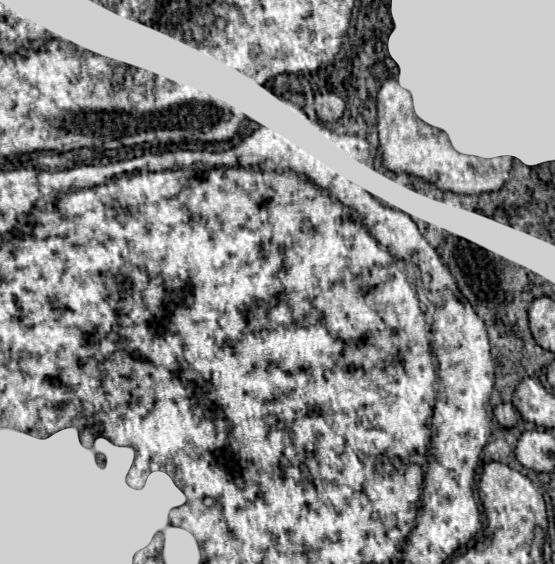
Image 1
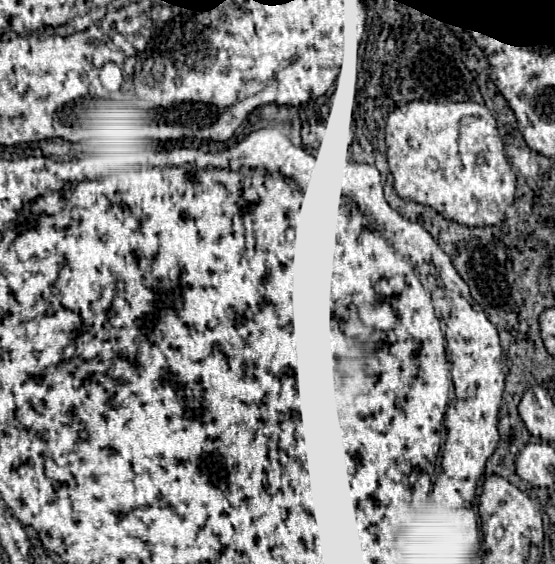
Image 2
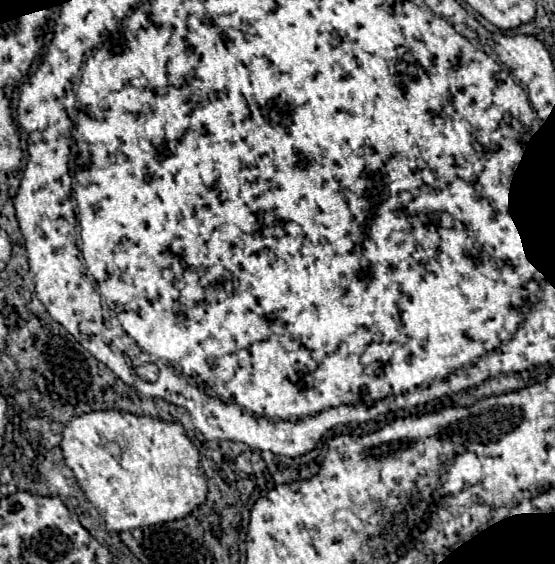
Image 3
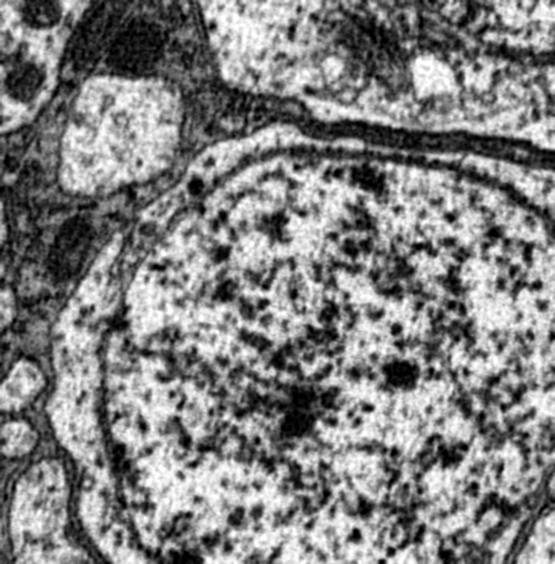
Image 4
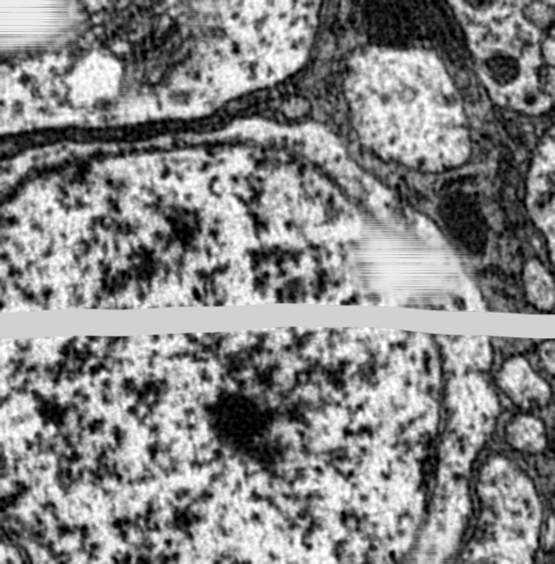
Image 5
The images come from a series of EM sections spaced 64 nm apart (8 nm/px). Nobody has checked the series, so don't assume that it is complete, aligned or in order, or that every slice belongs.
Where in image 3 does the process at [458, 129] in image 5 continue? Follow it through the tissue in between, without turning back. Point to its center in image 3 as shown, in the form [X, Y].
[140, 471]

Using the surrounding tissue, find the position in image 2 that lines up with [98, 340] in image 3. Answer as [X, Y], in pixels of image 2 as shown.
[456, 292]

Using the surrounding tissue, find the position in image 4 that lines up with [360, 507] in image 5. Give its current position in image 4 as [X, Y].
[188, 499]

